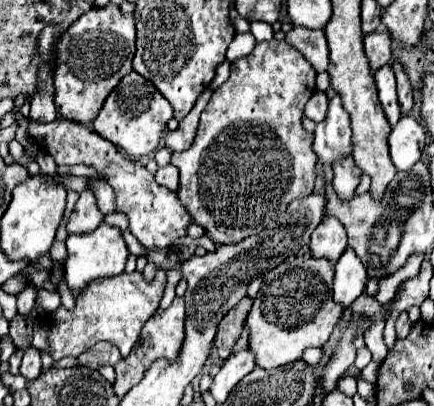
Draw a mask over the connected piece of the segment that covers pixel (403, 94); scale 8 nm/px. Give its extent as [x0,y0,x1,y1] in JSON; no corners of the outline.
[392,63,414,113]

